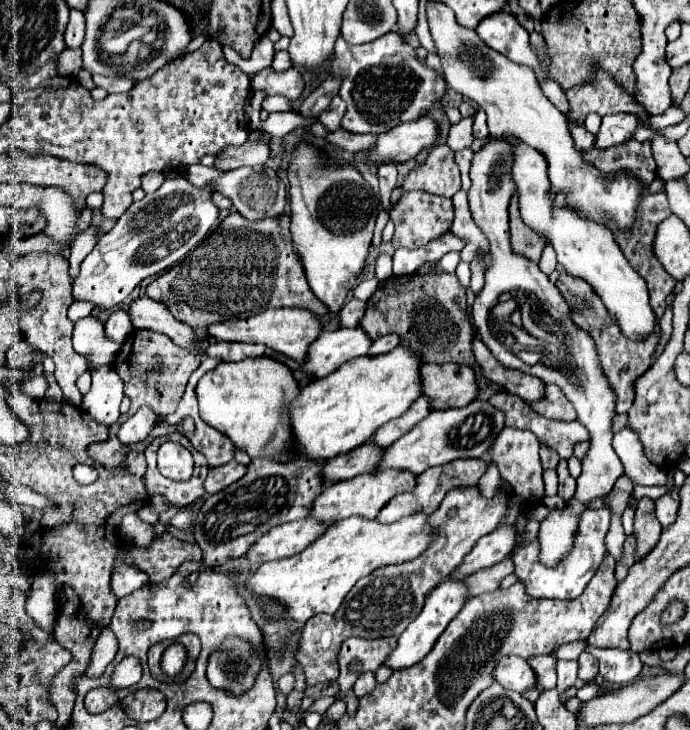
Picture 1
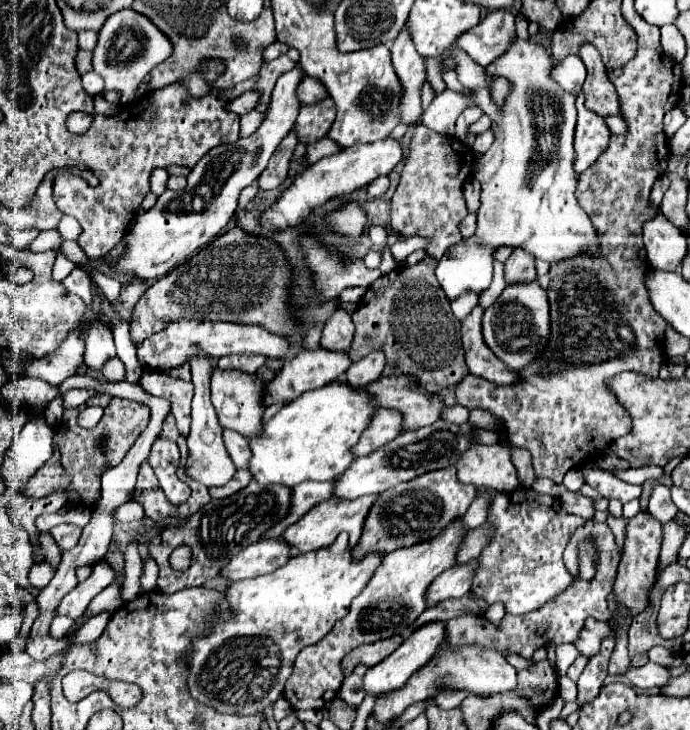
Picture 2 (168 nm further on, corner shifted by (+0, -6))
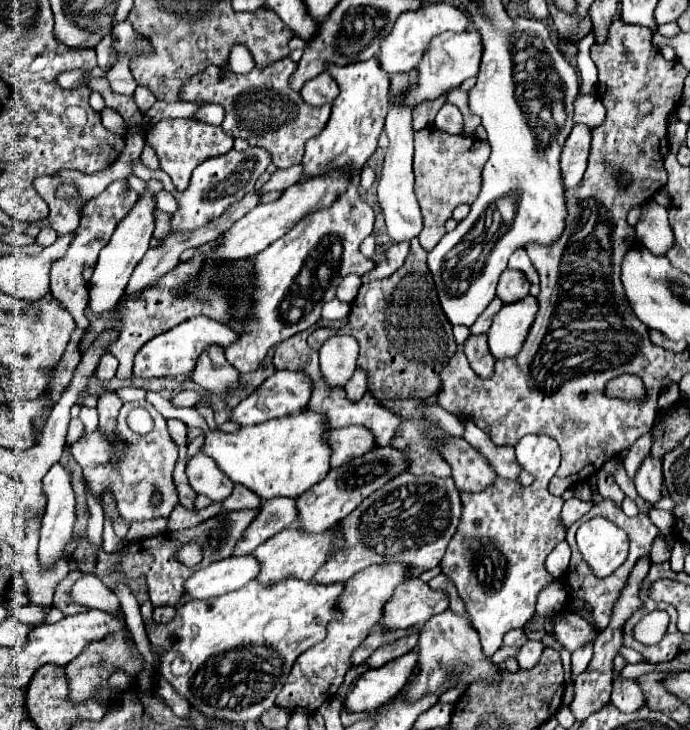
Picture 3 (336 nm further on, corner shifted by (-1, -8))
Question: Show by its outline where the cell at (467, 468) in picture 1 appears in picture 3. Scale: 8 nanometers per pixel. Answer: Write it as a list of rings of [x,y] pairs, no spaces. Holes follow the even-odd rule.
[[[399,473],[341,521],[337,531],[343,535],[343,543],[331,551],[329,559],[315,573],[311,583],[345,583],[345,579],[363,567],[387,561],[403,563],[409,567],[411,577],[419,577],[423,571],[439,565],[445,547],[457,529],[459,517],[461,501],[451,477],[437,479],[435,475],[415,477],[411,473]]]

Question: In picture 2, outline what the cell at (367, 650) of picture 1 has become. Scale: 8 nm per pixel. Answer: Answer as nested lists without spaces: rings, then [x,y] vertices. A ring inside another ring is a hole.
[[[390,637],[390,639],[383,639],[372,643],[372,645],[362,645],[362,647],[356,647],[354,651],[348,653],[348,657],[342,659],[342,671],[344,671],[344,677],[348,677],[356,665],[366,665],[366,667],[372,667],[376,663],[380,663],[382,659],[386,659],[390,653],[394,653],[400,643],[404,639],[402,637]]]

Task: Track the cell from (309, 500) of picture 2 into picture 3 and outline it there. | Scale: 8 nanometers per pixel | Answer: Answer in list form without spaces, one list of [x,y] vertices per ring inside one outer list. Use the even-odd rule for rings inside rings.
[[[269,499],[263,501],[257,517],[251,521],[251,525],[245,529],[245,535],[241,541],[237,541],[233,549],[233,557],[247,555],[261,543],[265,543],[275,533],[291,527],[297,521],[297,509],[293,507],[293,499]]]

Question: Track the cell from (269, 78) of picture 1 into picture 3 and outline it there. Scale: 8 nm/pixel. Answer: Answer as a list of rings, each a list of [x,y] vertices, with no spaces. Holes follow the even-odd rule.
[[[321,73],[313,79],[309,79],[301,87],[301,97],[305,99],[305,103],[315,105],[315,107],[325,105],[325,103],[333,103],[333,99],[337,95],[339,95],[339,87],[329,73]]]

